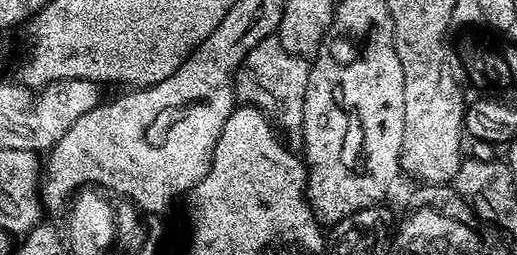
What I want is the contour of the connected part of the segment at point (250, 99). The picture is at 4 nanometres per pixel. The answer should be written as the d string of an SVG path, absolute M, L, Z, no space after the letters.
M269 37L258 41L244 54L234 76L234 95L241 104L257 107L264 112L277 128L299 129L304 116L304 102L308 88L307 58L286 53L279 38Z

